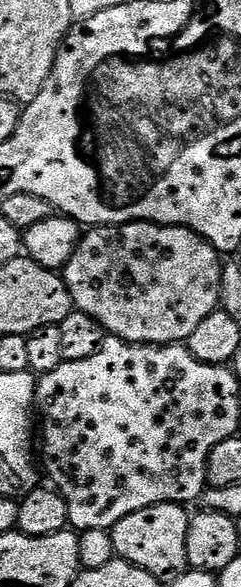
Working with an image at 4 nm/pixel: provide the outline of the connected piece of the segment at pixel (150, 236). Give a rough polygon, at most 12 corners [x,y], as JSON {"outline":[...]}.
{"outline":[[187,227],[87,230],[66,262],[107,335],[185,344],[224,263]]}

